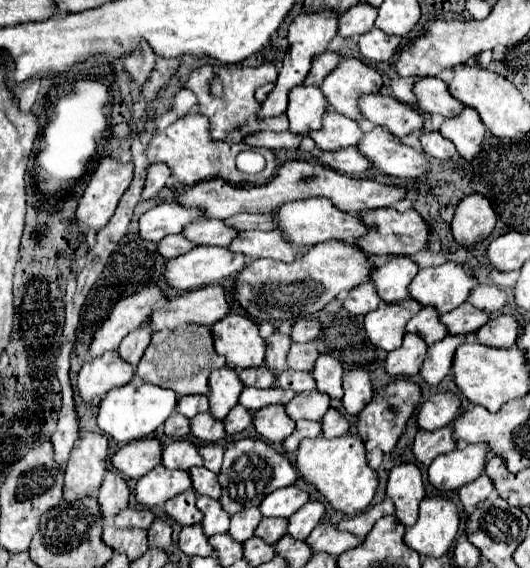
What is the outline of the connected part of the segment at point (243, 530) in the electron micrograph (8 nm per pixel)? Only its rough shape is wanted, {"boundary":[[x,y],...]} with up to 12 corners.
{"boundary":[[258,506],[232,516],[230,536],[238,542],[254,536],[262,520]]}

